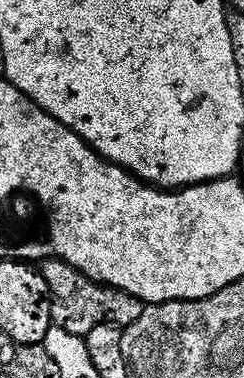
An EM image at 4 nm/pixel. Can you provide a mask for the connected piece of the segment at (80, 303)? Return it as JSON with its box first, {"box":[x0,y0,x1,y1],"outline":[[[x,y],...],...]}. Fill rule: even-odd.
{"box":[40,259,144,336],"outline":[[[48,259],[41,264],[40,270],[44,281],[48,281],[50,294],[57,306],[66,310],[64,328],[70,334],[87,336],[100,325],[108,325],[116,319],[116,327],[123,329],[140,321],[144,310],[141,299],[132,297],[115,287],[108,287],[104,283],[97,283],[95,279],[89,279],[84,272],[78,270],[71,263],[65,263],[62,259]]]}

